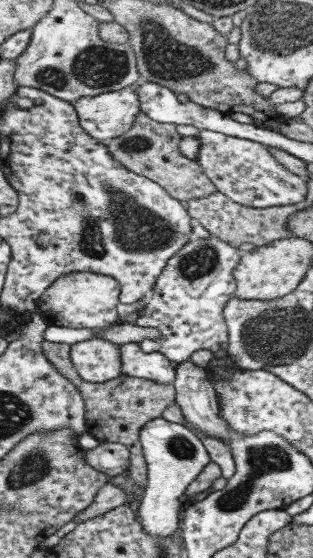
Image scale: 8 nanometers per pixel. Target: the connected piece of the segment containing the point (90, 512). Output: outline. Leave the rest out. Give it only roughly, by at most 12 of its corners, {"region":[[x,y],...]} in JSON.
{"region":[[102,484],[93,500],[72,520],[95,518],[127,498],[125,487]]}

